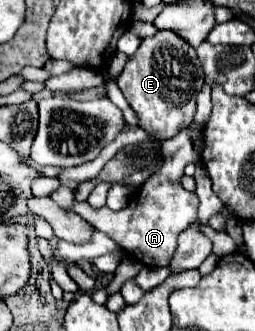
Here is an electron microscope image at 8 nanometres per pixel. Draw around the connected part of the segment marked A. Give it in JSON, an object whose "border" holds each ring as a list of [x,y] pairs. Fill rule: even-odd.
{"border":[[[184,128],[180,134],[176,134],[176,138],[162,142],[162,156],[164,156],[162,166],[156,170],[156,174],[152,174],[152,178],[148,178],[148,182],[144,182],[140,192],[120,212],[114,212],[108,206],[94,210],[90,208],[88,202],[75,202],[74,192],[67,186],[60,186],[58,190],[54,190],[50,198],[58,206],[62,206],[65,210],[74,210],[84,220],[88,220],[94,228],[108,234],[134,260],[146,264],[148,268],[168,266],[168,262],[172,260],[172,254],[176,252],[178,234],[196,222],[198,196],[192,192],[186,192],[180,182],[180,178],[184,176],[184,166],[190,162],[196,162],[190,130]]]}

